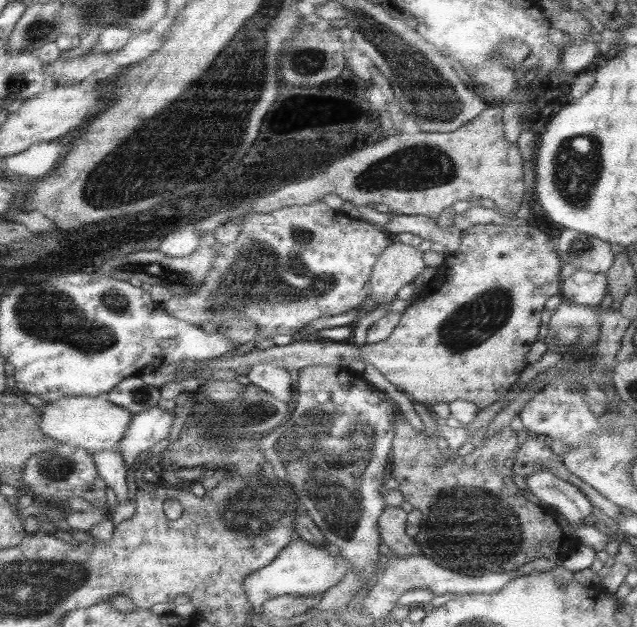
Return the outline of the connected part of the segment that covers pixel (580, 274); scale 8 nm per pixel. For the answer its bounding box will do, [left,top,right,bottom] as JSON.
[559,270,607,307]

